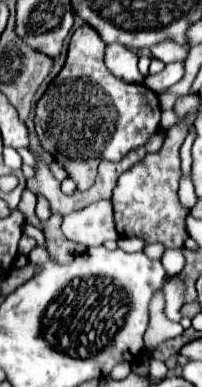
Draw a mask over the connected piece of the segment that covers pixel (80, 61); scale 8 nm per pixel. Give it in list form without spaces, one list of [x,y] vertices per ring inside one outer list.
[[[84,24],[70,40],[62,72],[52,80],[36,104],[36,132],[48,150],[76,182],[78,190],[94,186],[98,160],[120,160],[124,154],[148,144],[160,124],[160,100],[144,84],[128,84],[108,72],[104,64],[106,44],[100,34]]]

